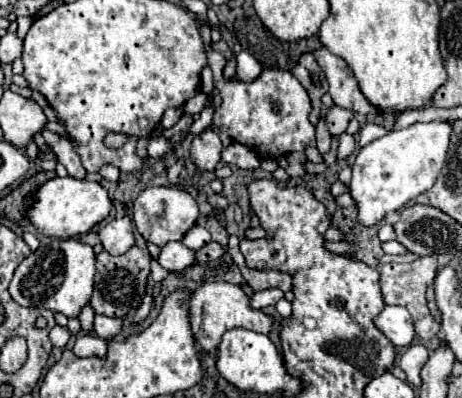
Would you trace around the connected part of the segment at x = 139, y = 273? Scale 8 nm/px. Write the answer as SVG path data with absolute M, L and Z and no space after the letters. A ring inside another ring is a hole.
M135 245L119 257L113 257L105 251L101 255L97 255L95 291L91 297L93 311L97 315L107 315L107 317L125 317L131 309L137 309L141 305L141 299L145 297L149 273L151 273L151 257L147 251L143 251Z

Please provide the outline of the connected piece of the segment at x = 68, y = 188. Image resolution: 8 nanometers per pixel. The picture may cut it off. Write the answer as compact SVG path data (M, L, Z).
M75 177L49 179L35 193L35 197L37 197L35 205L29 209L31 223L37 227L39 233L47 237L59 237L59 239L71 239L71 237L89 233L97 223L109 217L109 211L113 207L111 197L101 183L75 179Z

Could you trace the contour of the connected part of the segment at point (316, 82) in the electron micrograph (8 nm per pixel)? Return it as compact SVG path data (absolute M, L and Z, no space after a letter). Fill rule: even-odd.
M303 53L297 61L297 65L291 69L291 75L297 77L297 81L307 89L307 93L311 97L311 105L313 105L309 121L313 125L317 125L319 117L321 117L321 97L329 89L325 73L321 71L321 67L317 65L317 61L311 53Z

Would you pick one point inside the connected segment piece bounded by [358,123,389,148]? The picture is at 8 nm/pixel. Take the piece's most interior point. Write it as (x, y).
(369, 132)

